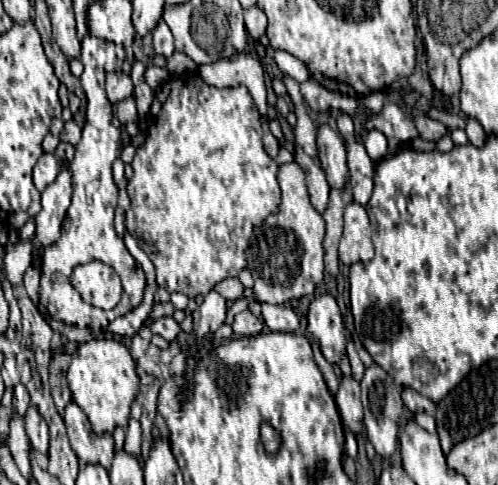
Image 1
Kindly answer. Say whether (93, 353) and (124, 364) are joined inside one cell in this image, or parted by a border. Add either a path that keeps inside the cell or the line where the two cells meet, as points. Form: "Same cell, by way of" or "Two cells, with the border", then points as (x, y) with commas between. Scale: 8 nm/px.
Same cell, by way of (109, 358)

